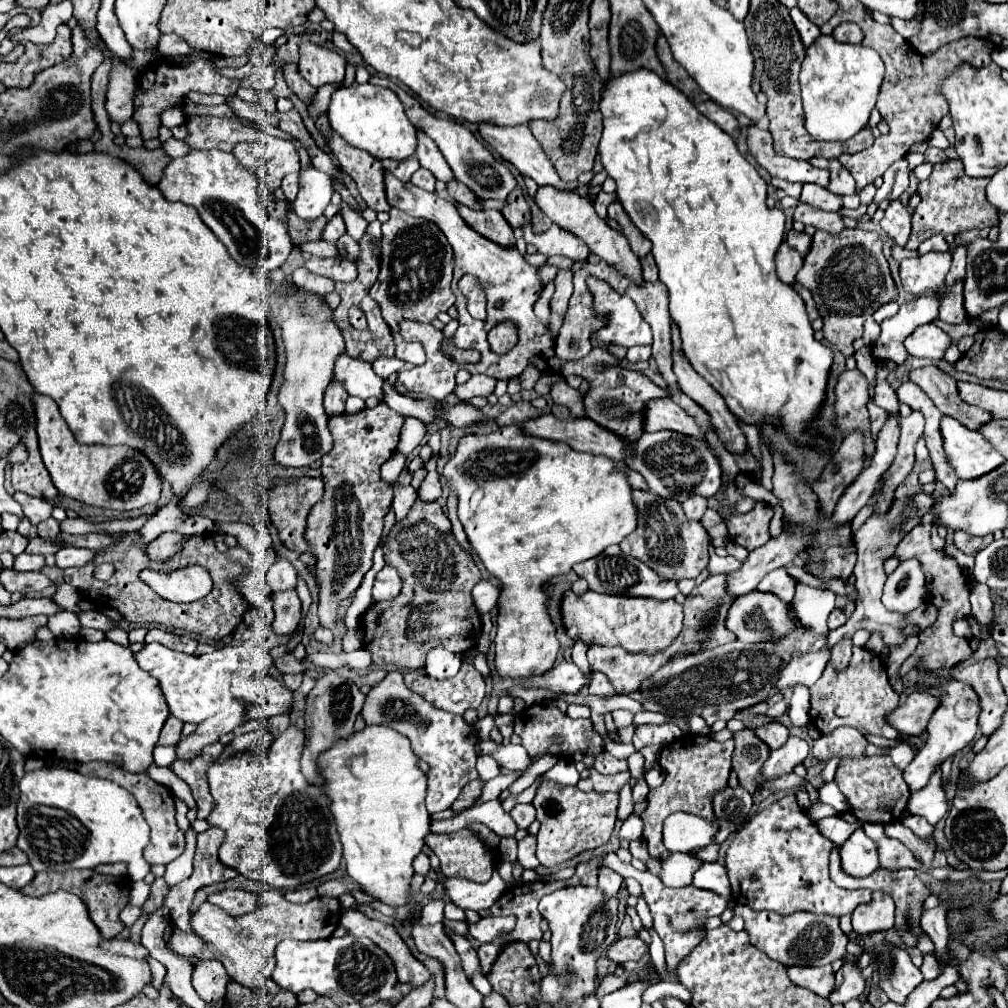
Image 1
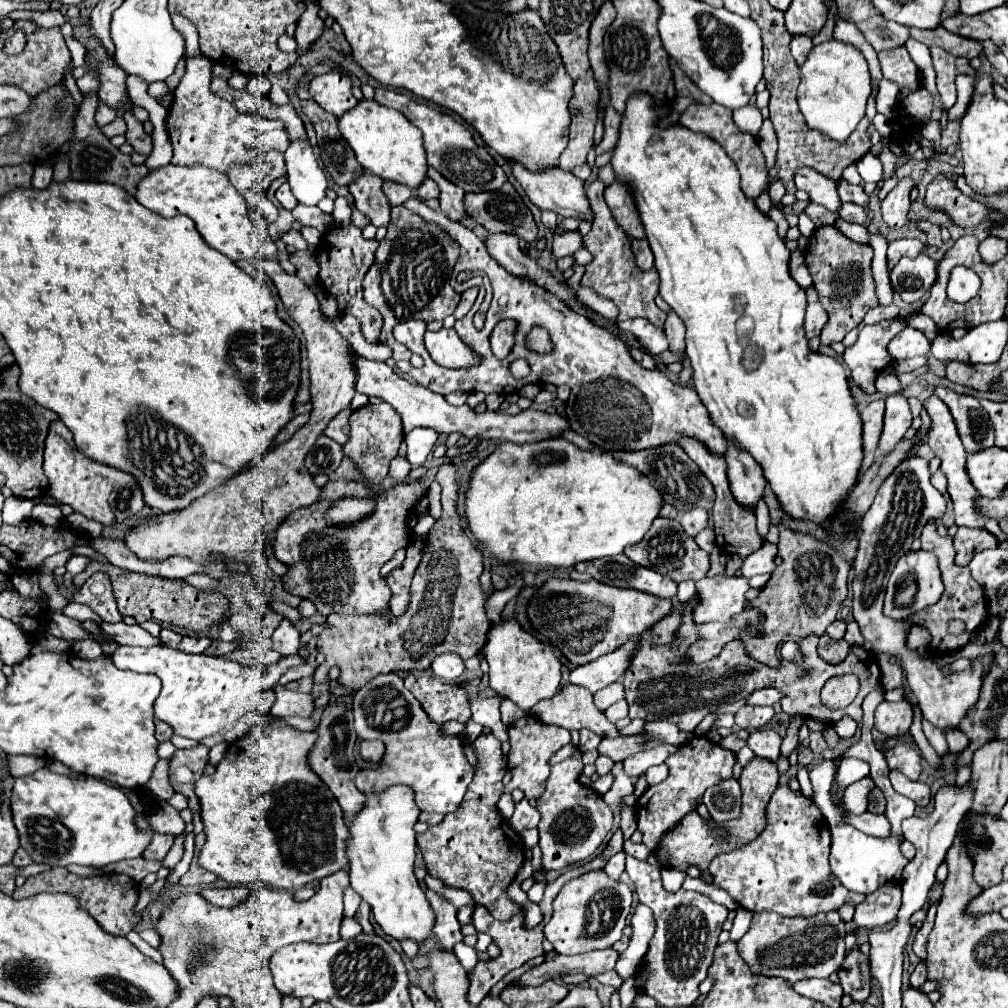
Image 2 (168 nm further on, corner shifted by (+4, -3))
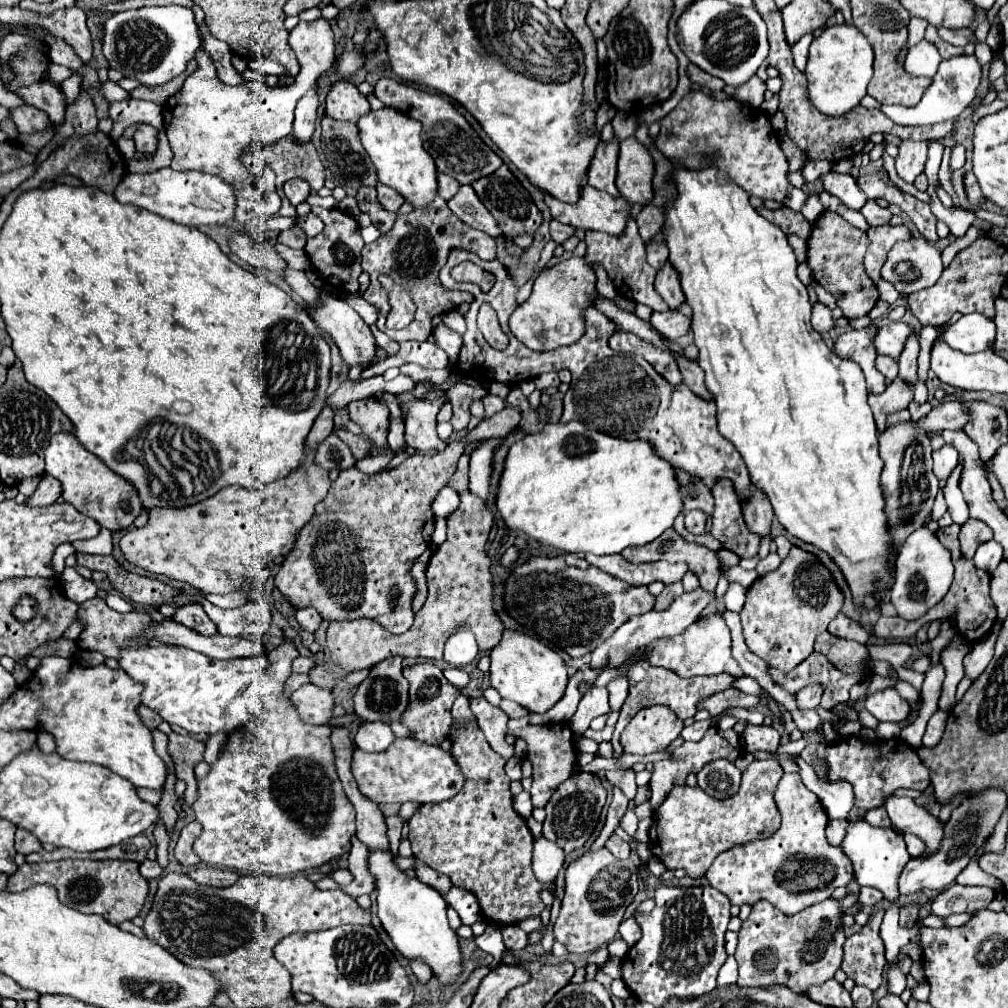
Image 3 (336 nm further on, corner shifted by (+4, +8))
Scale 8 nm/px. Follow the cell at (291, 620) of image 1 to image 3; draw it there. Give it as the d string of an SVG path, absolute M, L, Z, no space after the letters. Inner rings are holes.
M281 643L269 653L269 667L259 679L265 695L263 715L249 719L247 725L229 735L219 761L211 767L209 775L199 781L197 801L191 809L195 821L201 823L201 835L193 843L193 851L207 865L281 877L319 869L351 849L349 839L355 833L355 811L337 777L331 727L305 723L291 699L283 695L285 681L291 677L291 661L297 655L293 643Z

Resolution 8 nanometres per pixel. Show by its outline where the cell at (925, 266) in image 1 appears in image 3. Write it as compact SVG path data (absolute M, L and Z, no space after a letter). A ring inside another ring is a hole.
M911 237L893 245L881 267L881 277L899 293L915 293L937 283L943 273L941 251L925 237Z

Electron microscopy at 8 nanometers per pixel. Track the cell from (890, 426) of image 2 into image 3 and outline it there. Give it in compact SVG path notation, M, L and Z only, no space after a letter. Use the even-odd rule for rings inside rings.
M911 325L911 335L899 357L899 377L911 381L911 385L917 383L917 355L919 355L919 337L917 329Z

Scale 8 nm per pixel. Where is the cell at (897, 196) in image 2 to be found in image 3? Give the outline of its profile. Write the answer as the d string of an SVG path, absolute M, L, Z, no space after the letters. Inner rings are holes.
M901 141L899 153L895 157L895 169L899 177L913 183L917 175L923 173L923 165L927 159L927 141Z

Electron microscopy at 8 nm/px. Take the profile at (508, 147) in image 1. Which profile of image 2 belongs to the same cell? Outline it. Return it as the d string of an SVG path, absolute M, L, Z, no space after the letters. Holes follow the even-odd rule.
M507 160L507 164L511 166L511 172L515 176L515 180L523 186L525 194L529 196L529 200L537 206L537 208L547 208L547 210L555 210L559 214L559 218L591 218L593 220L593 212L589 208L589 200L583 192L583 180L579 180L575 174L565 172L557 166L553 168L541 168L541 170L529 170L523 164L515 162L515 160Z

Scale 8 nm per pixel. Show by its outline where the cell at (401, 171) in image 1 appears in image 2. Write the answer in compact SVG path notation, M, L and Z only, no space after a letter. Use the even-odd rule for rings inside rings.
M389 180L383 182L383 192L385 192L385 196L389 198L391 206L399 206L399 204L403 204L405 200L409 200L411 196L415 196L415 192L413 192L409 186L397 184L397 182L389 182Z

